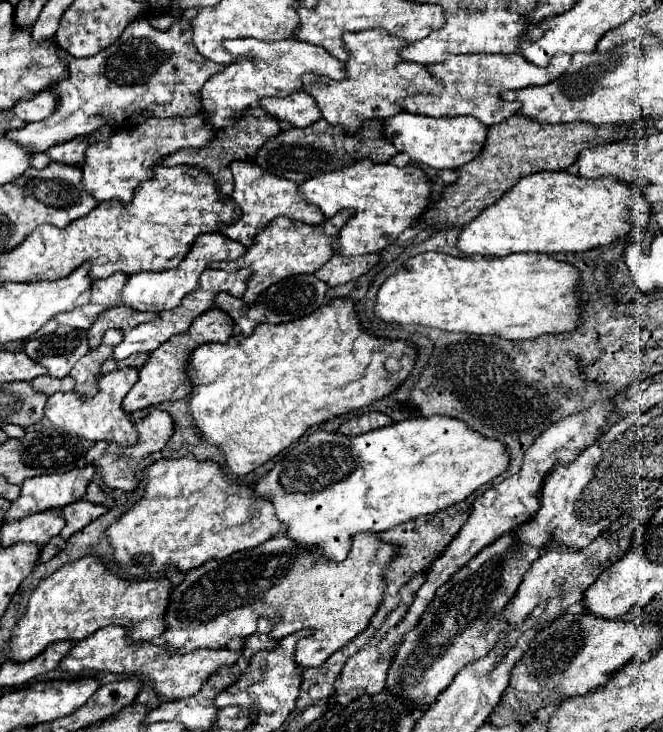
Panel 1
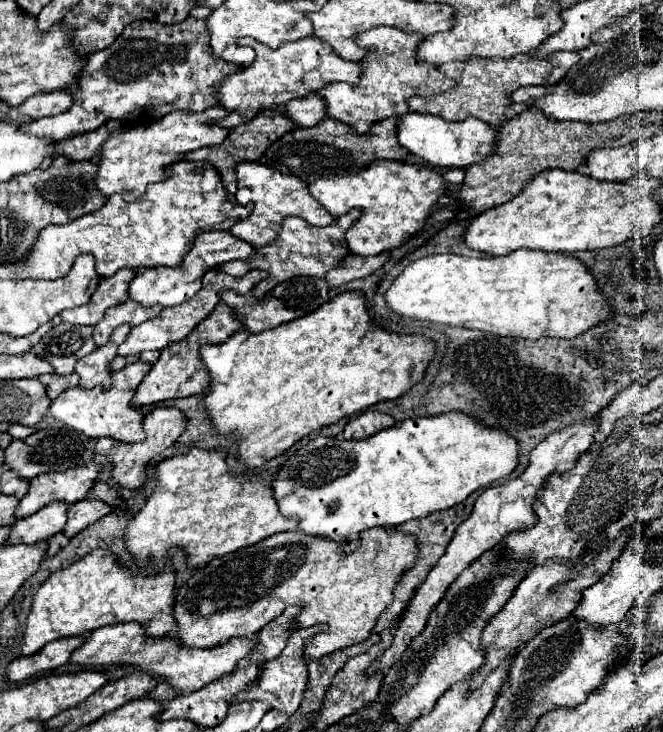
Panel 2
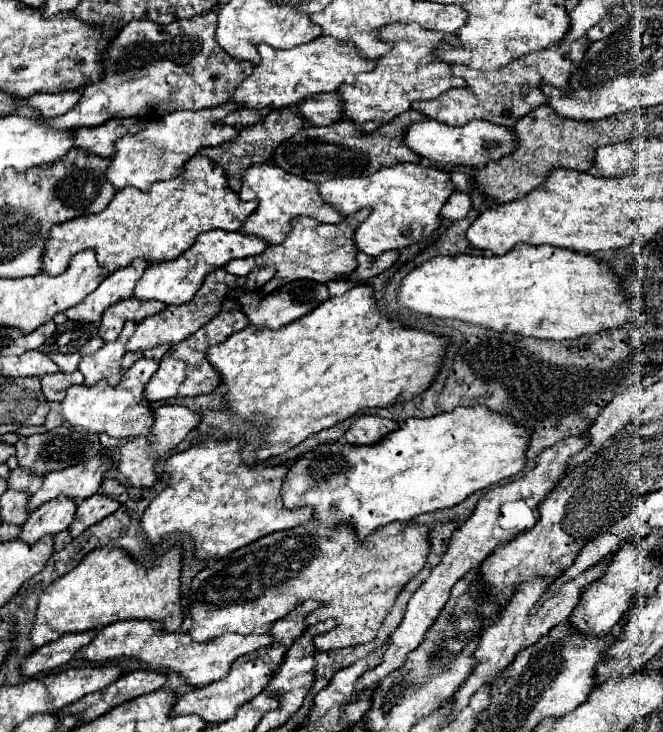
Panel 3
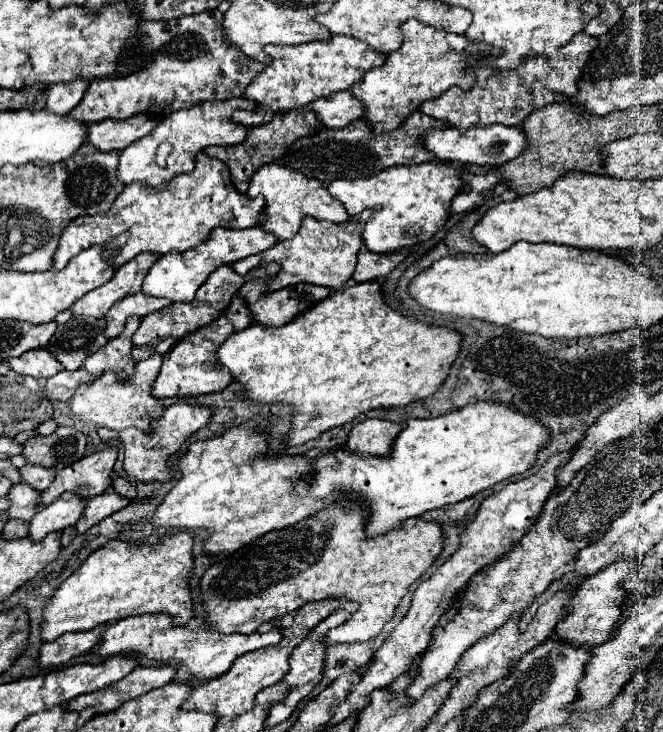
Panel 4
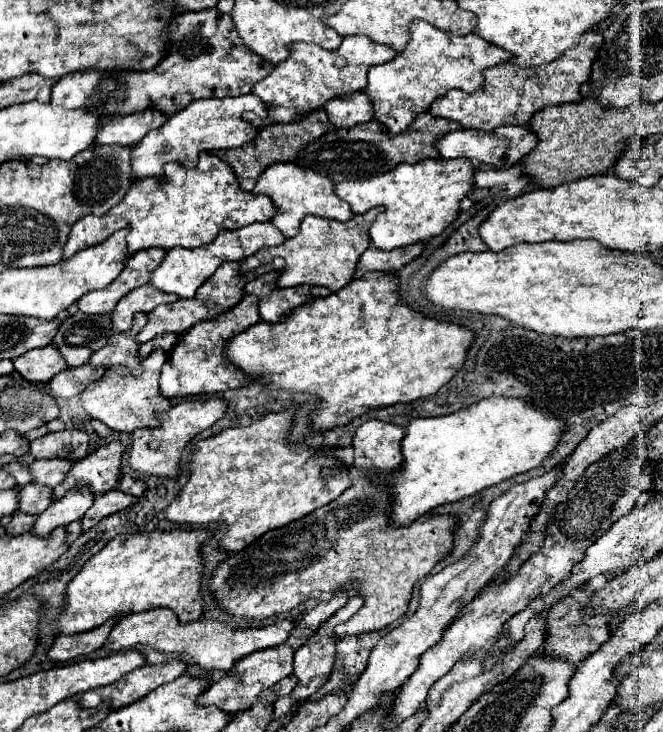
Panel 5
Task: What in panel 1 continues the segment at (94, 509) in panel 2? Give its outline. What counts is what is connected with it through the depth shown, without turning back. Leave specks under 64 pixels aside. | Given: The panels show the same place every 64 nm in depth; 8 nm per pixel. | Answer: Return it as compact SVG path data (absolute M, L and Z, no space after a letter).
M78 500L74 504L68 504L68 508L62 508L62 514L66 518L66 526L60 532L60 536L64 540L68 540L72 534L76 534L78 530L82 530L84 526L88 526L92 520L100 518L102 514L106 514L106 506L102 504L92 504L88 500Z

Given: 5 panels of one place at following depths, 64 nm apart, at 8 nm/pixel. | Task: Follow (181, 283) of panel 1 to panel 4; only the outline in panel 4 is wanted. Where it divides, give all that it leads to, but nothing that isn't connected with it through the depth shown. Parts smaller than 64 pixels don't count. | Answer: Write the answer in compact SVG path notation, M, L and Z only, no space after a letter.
M252 226L246 230L224 230L216 228L208 242L188 250L188 252L168 252L160 256L160 260L150 268L148 276L144 278L142 292L152 296L162 296L172 302L192 302L196 290L206 282L206 278L222 264L232 264L236 260L242 260L246 256L264 252L276 244L276 236L272 232L266 232L260 226Z

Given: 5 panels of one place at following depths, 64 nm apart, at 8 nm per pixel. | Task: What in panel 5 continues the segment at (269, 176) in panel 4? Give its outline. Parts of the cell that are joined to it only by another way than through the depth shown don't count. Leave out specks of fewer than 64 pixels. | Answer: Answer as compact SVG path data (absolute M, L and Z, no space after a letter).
M272 164L268 166L260 180L256 182L254 194L266 194L272 198L272 202L276 204L278 208L278 214L274 216L272 224L286 236L286 238L292 238L298 234L298 228L300 228L300 222L304 216L312 214L312 216L322 216L322 218L332 218L332 220L338 220L338 222L346 222L354 216L352 208L340 200L334 192L334 182L318 172L310 172L310 170L304 170L296 164Z

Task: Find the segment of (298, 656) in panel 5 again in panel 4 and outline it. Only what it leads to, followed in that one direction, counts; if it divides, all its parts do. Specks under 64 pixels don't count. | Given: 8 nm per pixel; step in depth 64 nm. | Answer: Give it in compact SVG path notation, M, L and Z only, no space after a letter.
M344 602L342 608L338 608L338 610L336 610L334 614L330 614L326 620L322 620L322 622L310 632L310 636L308 636L300 646L294 648L294 652L292 652L292 656L290 656L290 672L288 672L288 676L284 676L286 682L288 682L290 688L292 688L290 694L284 698L284 706L286 706L286 710L288 710L288 716L296 710L296 706L300 704L300 700L304 700L304 698L314 690L314 686L318 686L320 680L322 680L324 658L326 658L326 644L324 644L326 632L328 632L330 628L336 628L336 626L344 624L344 622L352 616L352 612L356 612L356 608L360 608L360 604L356 604L356 602Z

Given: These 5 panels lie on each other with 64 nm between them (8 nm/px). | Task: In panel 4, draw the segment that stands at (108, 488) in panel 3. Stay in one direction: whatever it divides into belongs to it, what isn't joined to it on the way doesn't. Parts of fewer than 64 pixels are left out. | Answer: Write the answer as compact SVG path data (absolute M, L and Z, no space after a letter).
M114 478L114 482L112 482L108 492L118 492L118 494L122 494L126 498L134 498L136 496L136 490L132 488L132 484L126 478Z

